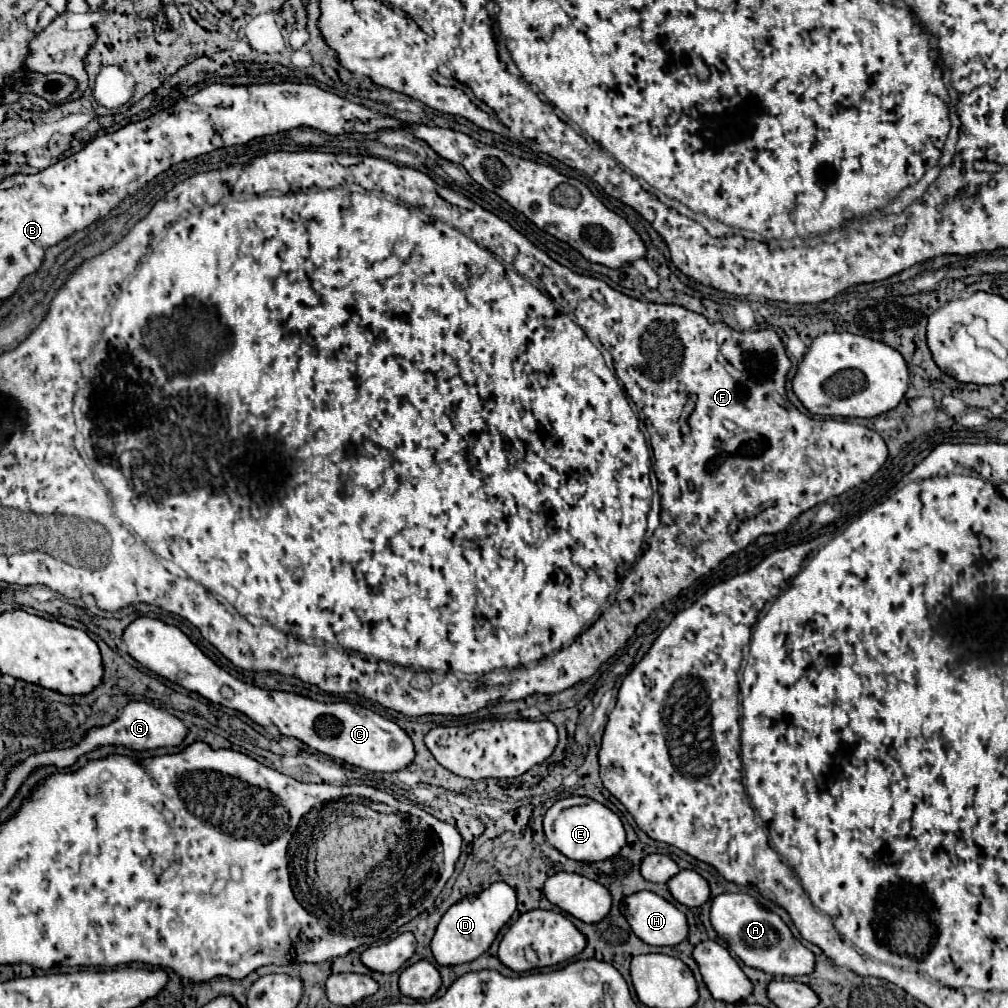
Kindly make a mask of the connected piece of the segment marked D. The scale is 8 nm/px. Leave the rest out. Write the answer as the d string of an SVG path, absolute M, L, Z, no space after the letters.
M492 883L488 889L484 889L478 897L474 899L462 899L460 903L452 905L432 939L432 953L438 965L460 965L460 963L470 963L484 955L492 941L496 939L498 931L508 923L508 919L516 911L516 893L510 885L506 883Z

